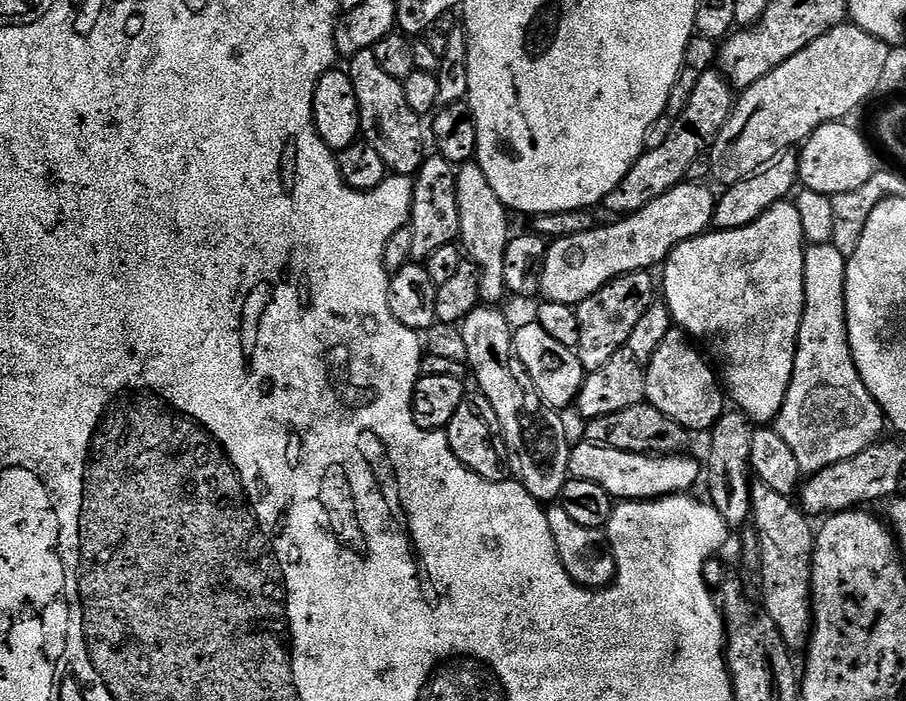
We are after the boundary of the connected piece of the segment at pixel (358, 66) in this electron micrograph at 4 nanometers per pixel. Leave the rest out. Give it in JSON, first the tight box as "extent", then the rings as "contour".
{"extent":[347,48,426,177],"contour":[[[370,48],[351,56],[347,64],[348,77],[350,82],[354,82],[354,94],[358,94],[363,143],[378,150],[378,155],[382,162],[386,162],[389,173],[415,177],[426,159],[426,128],[425,125],[424,128],[420,125],[423,124],[422,117],[414,114],[414,110],[410,110],[409,104],[406,103],[403,83],[390,78],[390,74],[382,71]]]}

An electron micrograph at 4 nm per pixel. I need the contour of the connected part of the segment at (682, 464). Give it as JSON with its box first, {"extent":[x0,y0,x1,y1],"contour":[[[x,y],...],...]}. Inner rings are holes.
{"extent":[568,442,702,502],"contour":[[[580,442],[580,445],[575,445],[572,448],[570,454],[570,462],[568,463],[568,474],[571,479],[585,480],[586,482],[594,482],[598,486],[602,486],[602,490],[609,492],[617,501],[627,502],[630,500],[659,500],[662,496],[675,496],[677,494],[687,493],[688,488],[692,488],[696,484],[696,479],[701,479],[702,476],[702,464],[695,460],[694,457],[688,456],[689,454],[677,454],[675,456],[649,456],[648,454],[634,454],[633,452],[627,452],[626,450],[610,450],[609,448],[603,448],[602,446],[594,446],[587,442]]]}

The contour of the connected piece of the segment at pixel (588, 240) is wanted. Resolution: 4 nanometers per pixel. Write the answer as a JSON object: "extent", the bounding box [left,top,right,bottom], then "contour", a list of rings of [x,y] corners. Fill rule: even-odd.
{"extent":[540,182,718,305],"contour":[[[685,182],[674,186],[662,198],[654,198],[632,216],[617,219],[616,224],[597,226],[582,234],[562,236],[548,245],[540,275],[540,296],[563,304],[578,305],[590,294],[598,294],[617,276],[646,272],[663,265],[682,242],[702,236],[712,228],[718,199],[707,183]]]}

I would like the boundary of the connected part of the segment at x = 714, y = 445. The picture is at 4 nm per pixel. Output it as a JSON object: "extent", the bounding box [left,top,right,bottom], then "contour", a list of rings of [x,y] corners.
{"extent":[706,410,754,530],"contour":[[[739,410],[725,411],[710,429],[708,440],[708,464],[706,460],[706,480],[708,476],[707,499],[722,514],[729,529],[736,530],[749,523],[752,518],[752,490],[750,487],[750,438],[754,431],[753,421]]]}

